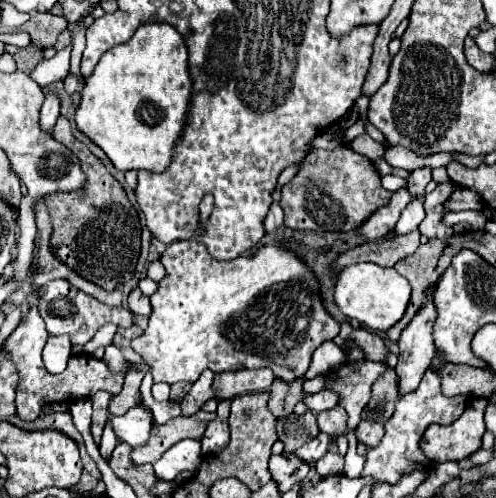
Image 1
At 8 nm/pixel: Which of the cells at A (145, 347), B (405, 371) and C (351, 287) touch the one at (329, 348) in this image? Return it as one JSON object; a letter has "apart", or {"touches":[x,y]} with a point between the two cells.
{"A":{"touches":[313,353]},"B":"apart","C":"apart"}

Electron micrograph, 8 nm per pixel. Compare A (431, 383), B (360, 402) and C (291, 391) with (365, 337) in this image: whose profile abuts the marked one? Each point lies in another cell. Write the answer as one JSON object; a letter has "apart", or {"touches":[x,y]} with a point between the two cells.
{"A":"apart","B":{"touches":[374,360]},"C":"apart"}

